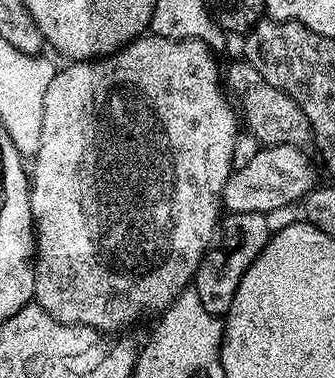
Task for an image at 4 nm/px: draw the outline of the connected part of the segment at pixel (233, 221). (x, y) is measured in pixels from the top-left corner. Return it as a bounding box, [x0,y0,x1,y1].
[193,212,269,318]

